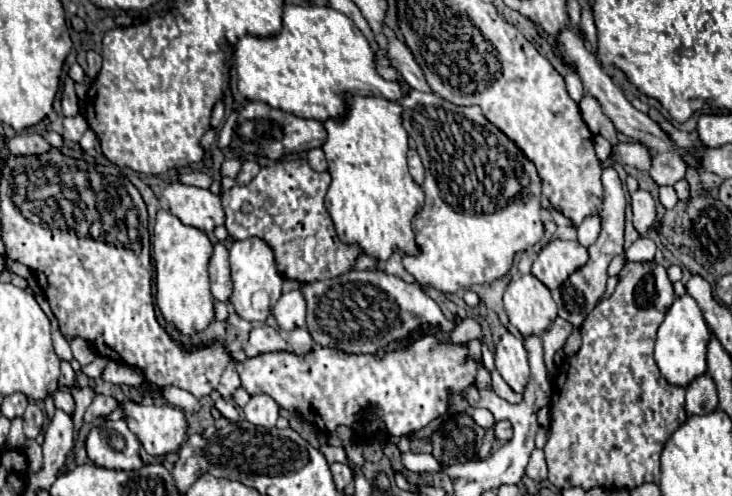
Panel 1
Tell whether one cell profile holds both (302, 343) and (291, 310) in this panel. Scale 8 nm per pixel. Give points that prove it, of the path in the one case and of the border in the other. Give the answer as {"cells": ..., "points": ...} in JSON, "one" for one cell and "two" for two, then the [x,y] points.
{"cells":"two","points":[[285,334],[289,333],[292,329],[298,327],[306,327]]}

